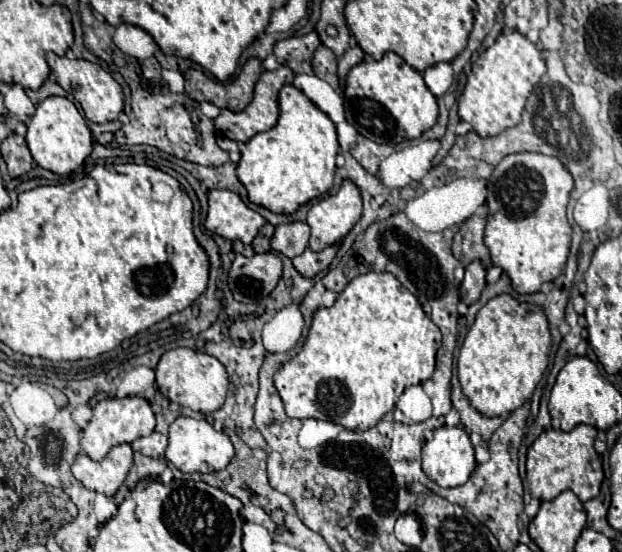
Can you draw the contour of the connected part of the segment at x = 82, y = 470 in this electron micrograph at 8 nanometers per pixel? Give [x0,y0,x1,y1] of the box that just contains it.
[72,444,132,496]

